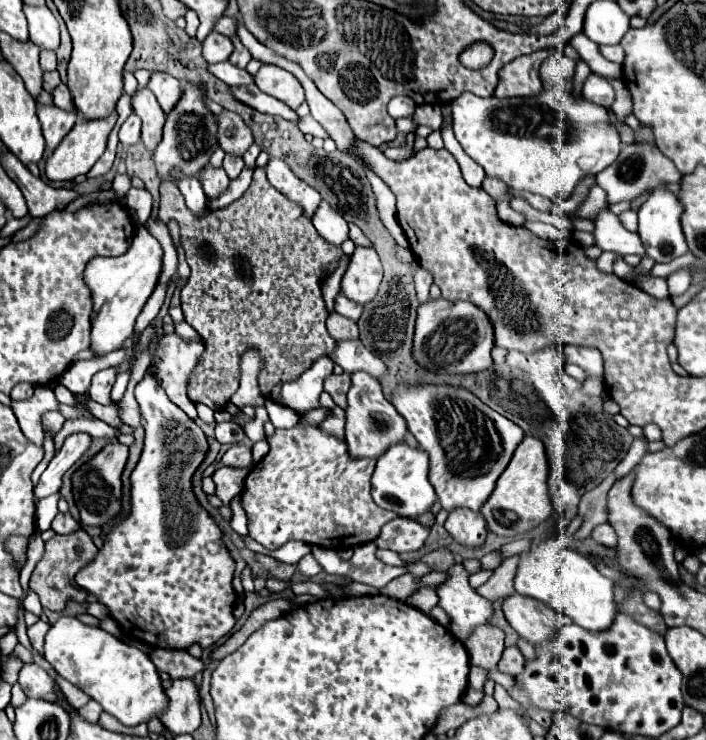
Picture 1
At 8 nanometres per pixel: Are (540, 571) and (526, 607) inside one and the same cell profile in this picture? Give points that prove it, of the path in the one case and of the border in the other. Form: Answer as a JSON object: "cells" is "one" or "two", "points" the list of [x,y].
{"cells":"two","points":[[516,593],[548,604],[552,609],[568,616],[571,622]]}

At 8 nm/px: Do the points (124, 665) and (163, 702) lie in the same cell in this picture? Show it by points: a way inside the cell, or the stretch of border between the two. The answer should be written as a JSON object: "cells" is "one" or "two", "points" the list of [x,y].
{"cells":"one","points":[[133,691],[154,705]]}

